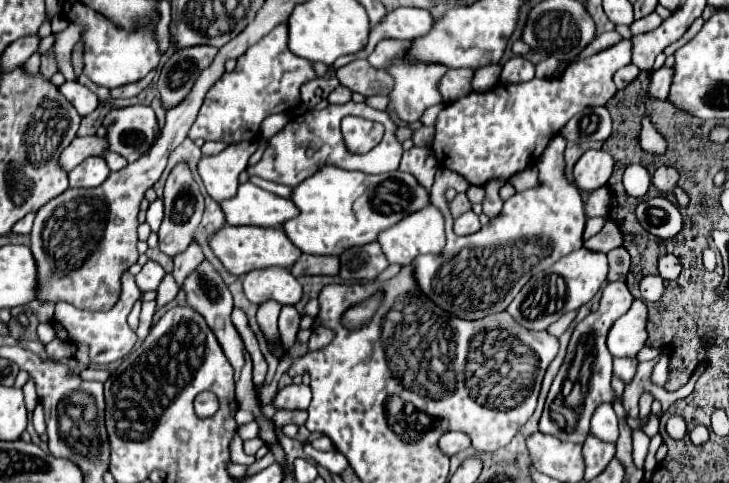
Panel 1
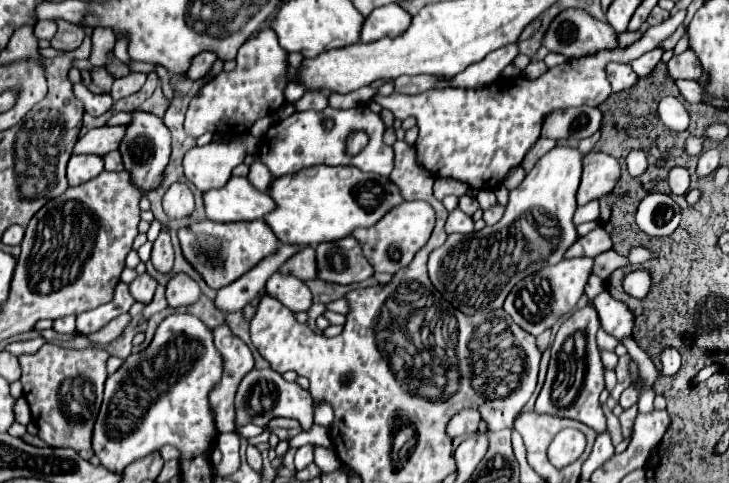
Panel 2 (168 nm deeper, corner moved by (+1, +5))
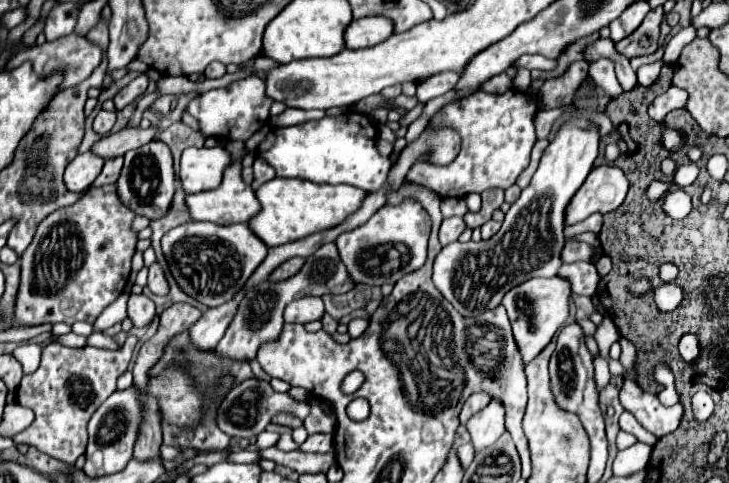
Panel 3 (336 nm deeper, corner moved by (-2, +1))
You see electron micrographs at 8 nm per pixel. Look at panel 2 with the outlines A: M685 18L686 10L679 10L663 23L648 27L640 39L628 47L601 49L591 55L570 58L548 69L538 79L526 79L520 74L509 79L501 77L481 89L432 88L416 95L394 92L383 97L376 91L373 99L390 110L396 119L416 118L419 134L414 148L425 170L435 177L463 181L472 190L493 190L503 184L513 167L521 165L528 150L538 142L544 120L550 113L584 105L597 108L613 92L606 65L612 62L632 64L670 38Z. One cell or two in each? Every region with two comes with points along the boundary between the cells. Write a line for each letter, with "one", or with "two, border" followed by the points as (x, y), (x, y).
A: one

